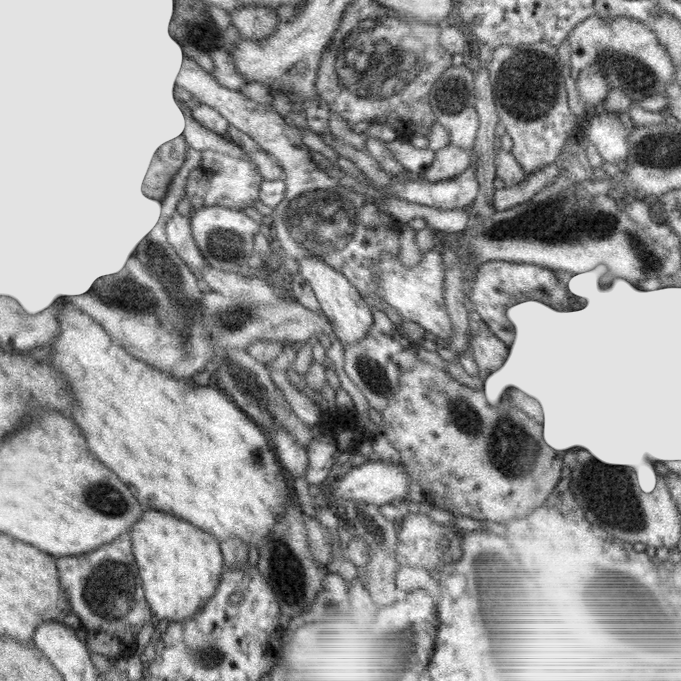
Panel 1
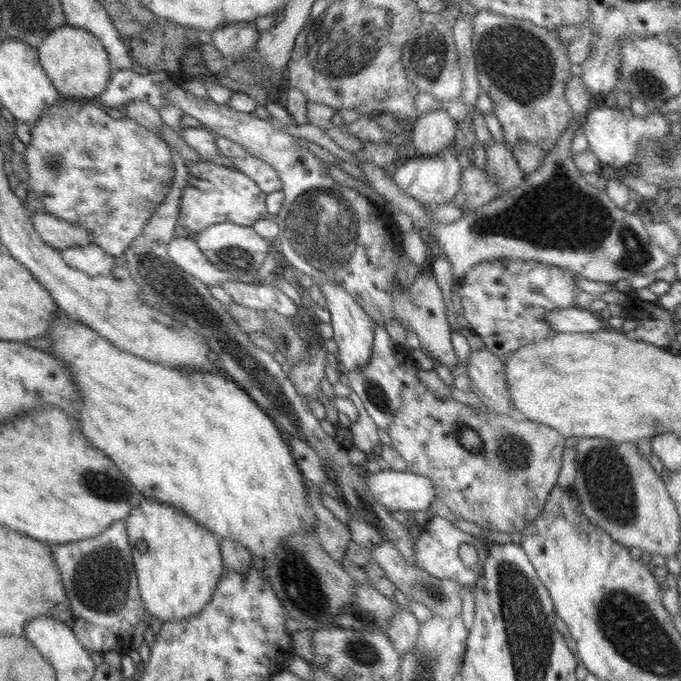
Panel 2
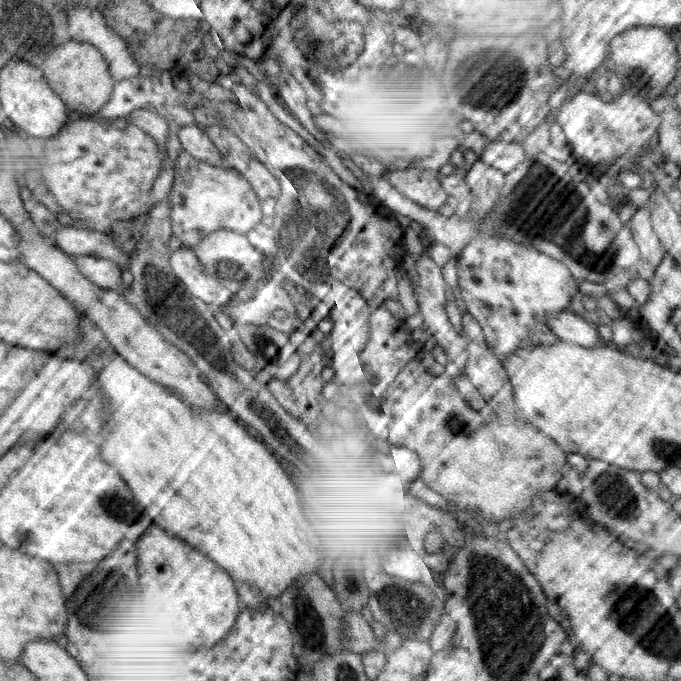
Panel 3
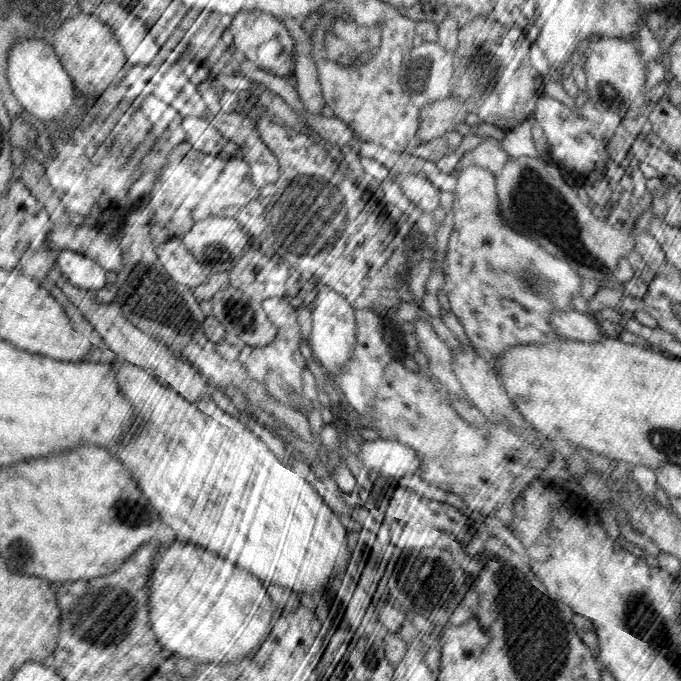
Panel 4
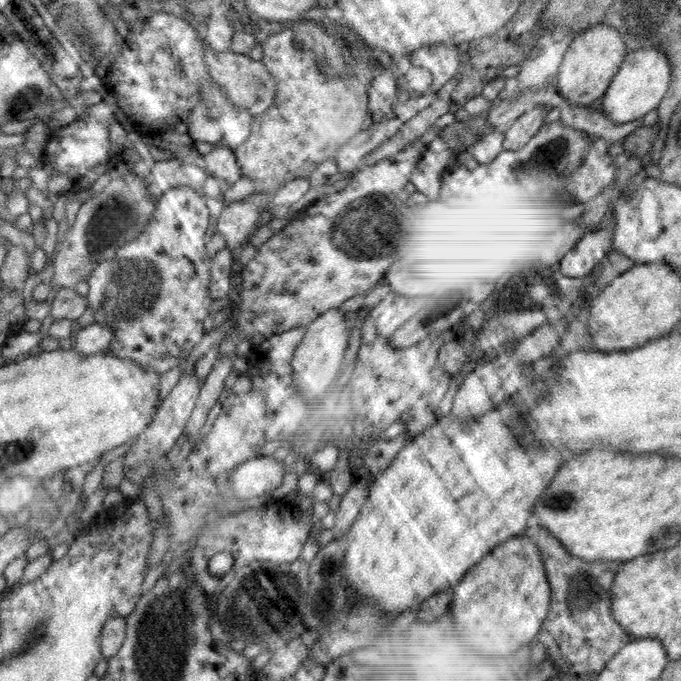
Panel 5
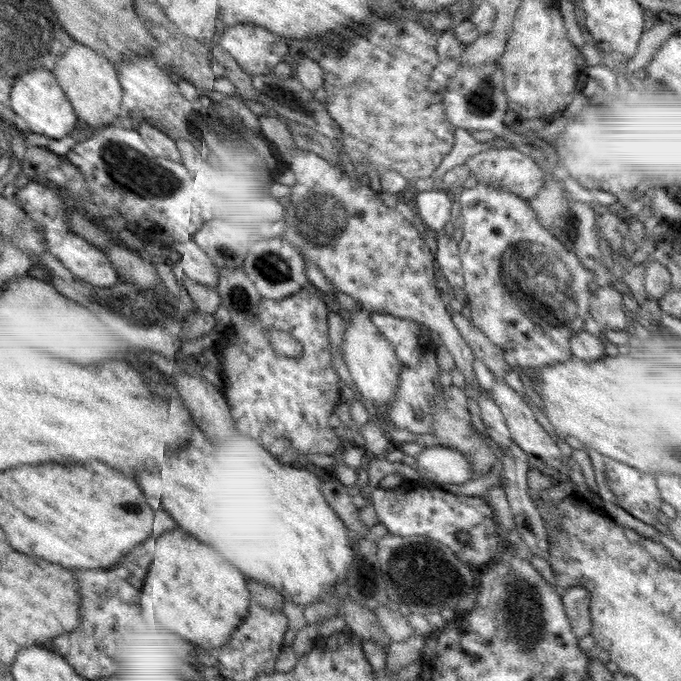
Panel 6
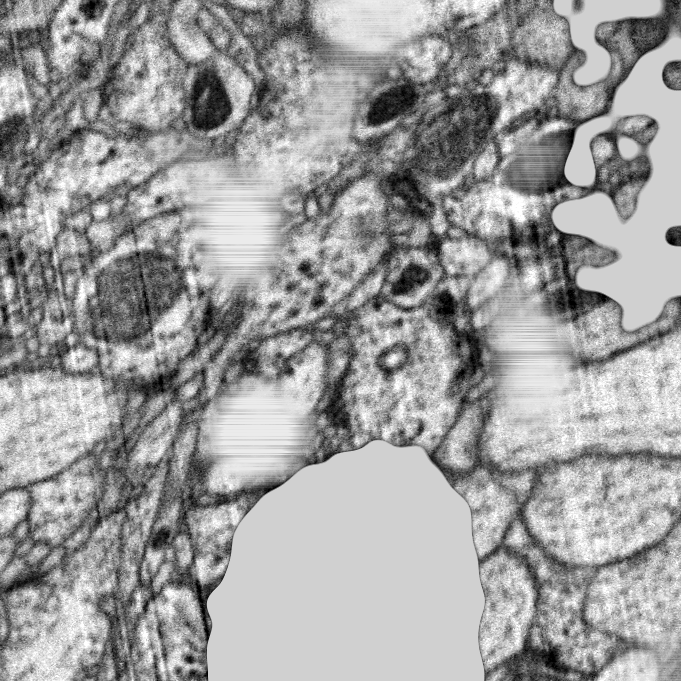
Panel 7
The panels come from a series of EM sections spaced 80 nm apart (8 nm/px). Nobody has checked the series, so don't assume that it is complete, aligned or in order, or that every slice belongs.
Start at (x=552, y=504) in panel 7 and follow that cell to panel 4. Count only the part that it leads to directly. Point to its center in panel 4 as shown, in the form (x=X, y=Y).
(x=71, y=515)

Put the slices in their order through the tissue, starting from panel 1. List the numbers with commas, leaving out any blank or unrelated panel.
1, 2, 3, 4, 5, 6, 7

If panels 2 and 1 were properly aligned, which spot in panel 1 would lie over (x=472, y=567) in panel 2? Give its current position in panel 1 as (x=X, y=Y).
(x=447, y=558)

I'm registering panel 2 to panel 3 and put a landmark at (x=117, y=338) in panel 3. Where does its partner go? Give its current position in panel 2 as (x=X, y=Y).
(x=106, y=327)

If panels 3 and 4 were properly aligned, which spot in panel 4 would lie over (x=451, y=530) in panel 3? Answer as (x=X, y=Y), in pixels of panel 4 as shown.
(x=447, y=520)

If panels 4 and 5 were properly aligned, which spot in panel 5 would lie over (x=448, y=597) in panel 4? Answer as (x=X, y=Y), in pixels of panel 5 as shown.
(x=245, y=617)

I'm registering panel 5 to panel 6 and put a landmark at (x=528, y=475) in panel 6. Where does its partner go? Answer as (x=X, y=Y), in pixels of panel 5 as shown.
(x=160, y=488)

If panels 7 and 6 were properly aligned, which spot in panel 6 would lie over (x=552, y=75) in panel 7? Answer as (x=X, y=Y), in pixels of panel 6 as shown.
(x=125, y=86)

